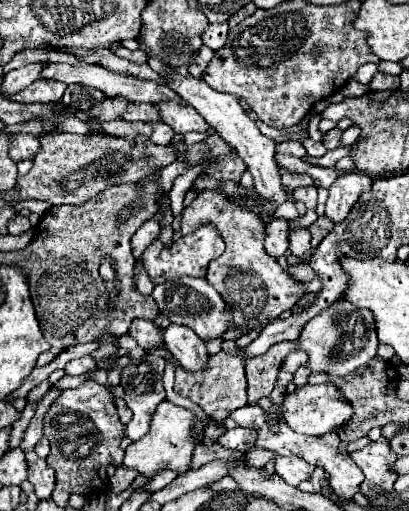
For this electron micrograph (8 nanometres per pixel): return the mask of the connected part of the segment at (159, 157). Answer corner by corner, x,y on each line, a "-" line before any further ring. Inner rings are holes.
103,132
77,136
77,134
41,134
41,148
33,158
33,168
29,174
17,180
17,200
45,200
53,206
57,204
85,204
89,198
97,196
101,190
117,184
133,184
149,176
153,168
163,168
171,164
177,152
171,146
157,146
145,136
135,140
125,140
109,136

